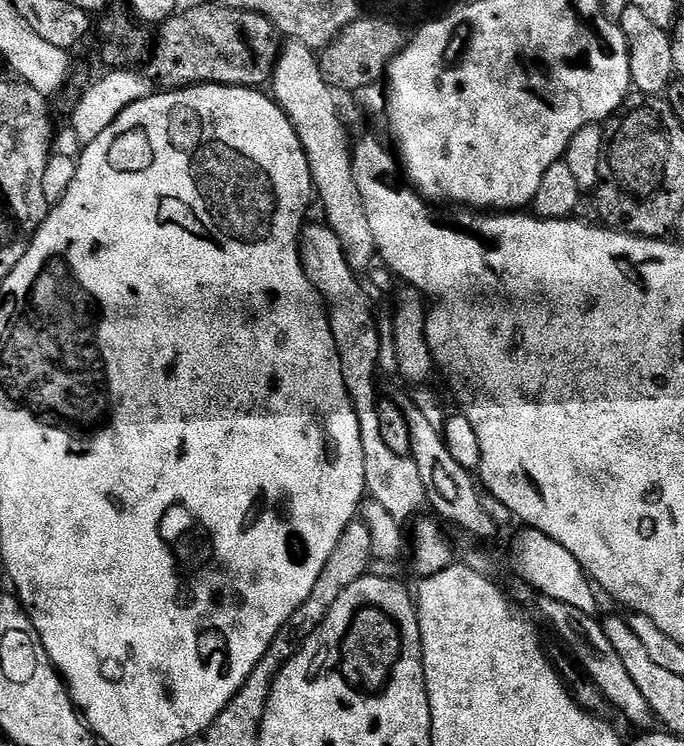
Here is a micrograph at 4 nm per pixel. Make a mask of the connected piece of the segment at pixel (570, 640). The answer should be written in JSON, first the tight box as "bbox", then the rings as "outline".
{"bbox":[539,598,654,730],"outline":[[[547,598],[539,601],[540,612],[552,623],[554,631],[560,635],[560,640],[572,651],[572,656],[584,667],[584,672],[589,681],[596,685],[600,695],[604,697],[609,705],[613,704],[636,730],[648,730],[653,727],[654,717],[646,698],[638,691],[638,686],[634,686],[630,673],[626,670],[626,665],[622,663],[622,658],[618,658],[618,650],[610,646],[610,638],[606,638],[604,625],[597,617],[590,612],[574,610],[561,600],[549,600]]]}

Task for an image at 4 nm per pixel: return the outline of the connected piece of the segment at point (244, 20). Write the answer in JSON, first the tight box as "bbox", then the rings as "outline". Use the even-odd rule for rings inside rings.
{"bbox":[146,2,282,90],"outline":[[[215,2],[200,4],[197,8],[186,9],[185,12],[177,11],[159,25],[158,31],[146,61],[146,75],[153,85],[164,90],[190,88],[194,84],[233,84],[239,88],[259,89],[271,81],[282,47],[276,28],[262,14],[230,10],[218,6]]]}

